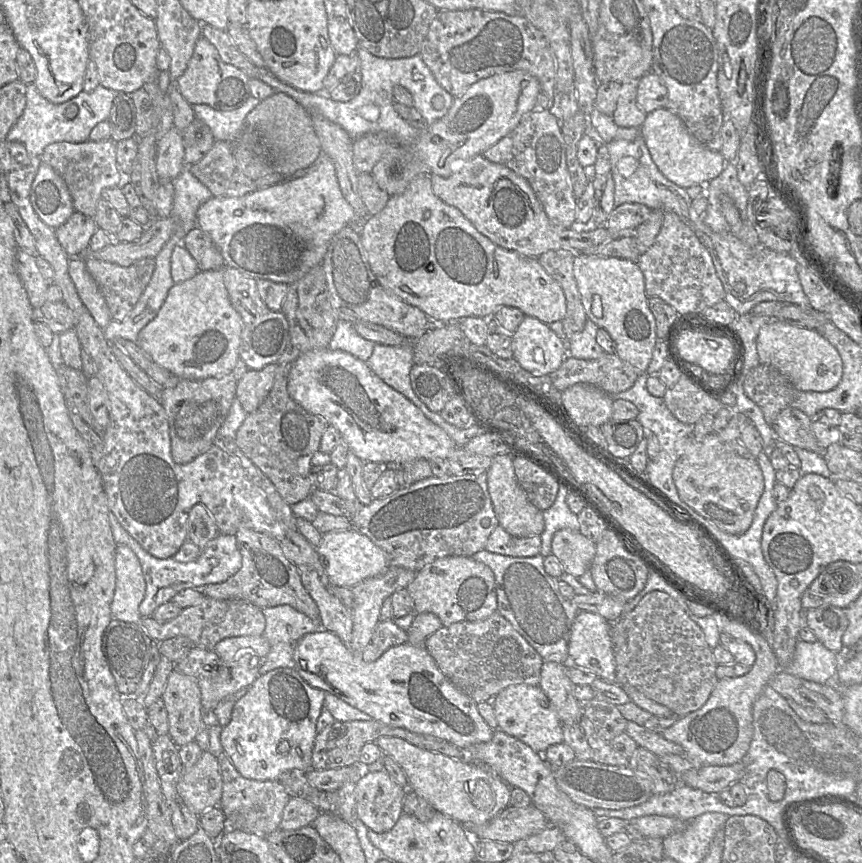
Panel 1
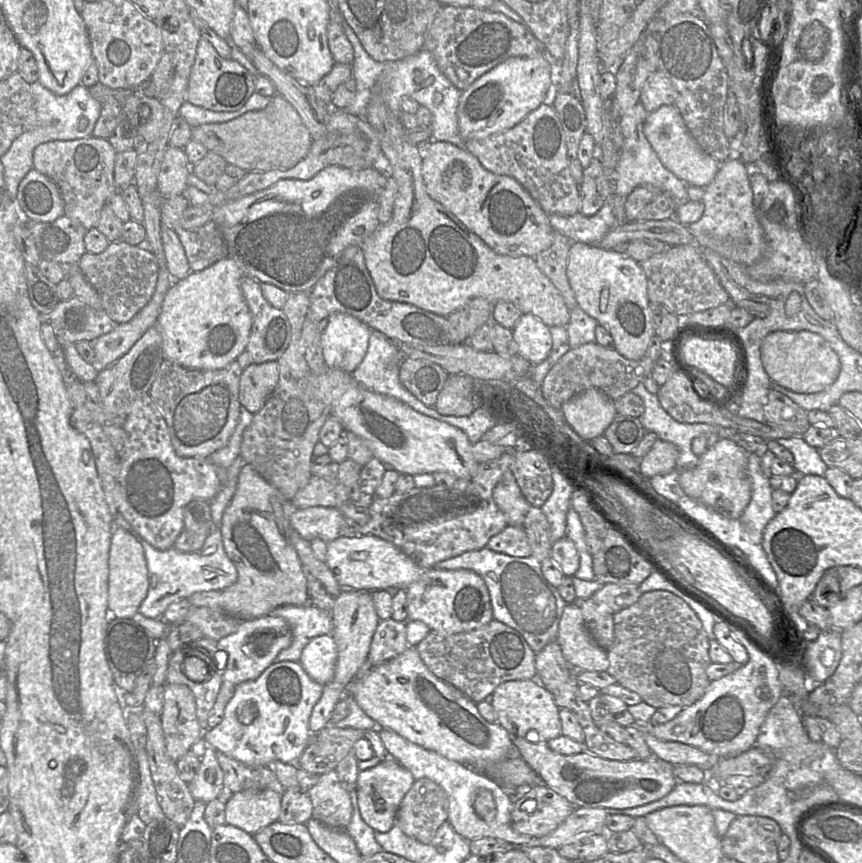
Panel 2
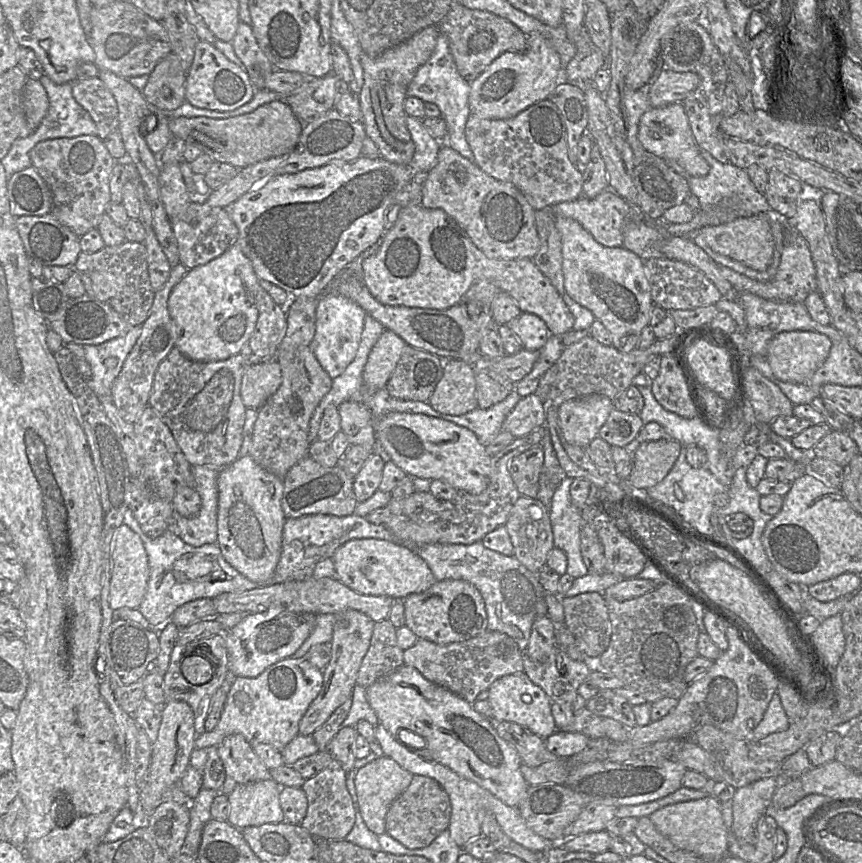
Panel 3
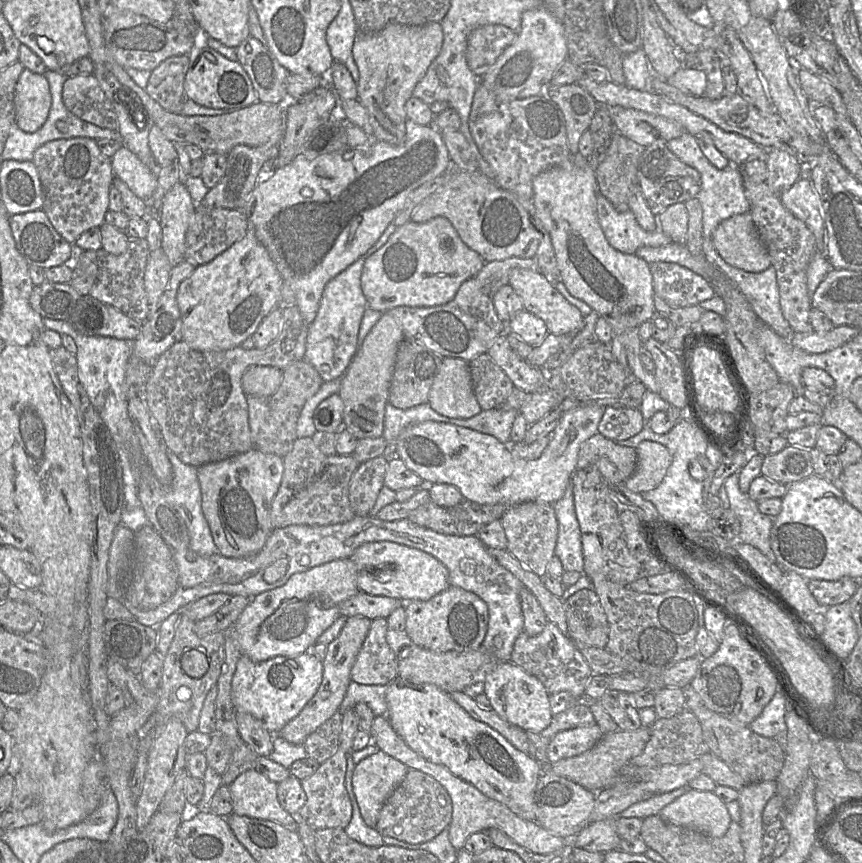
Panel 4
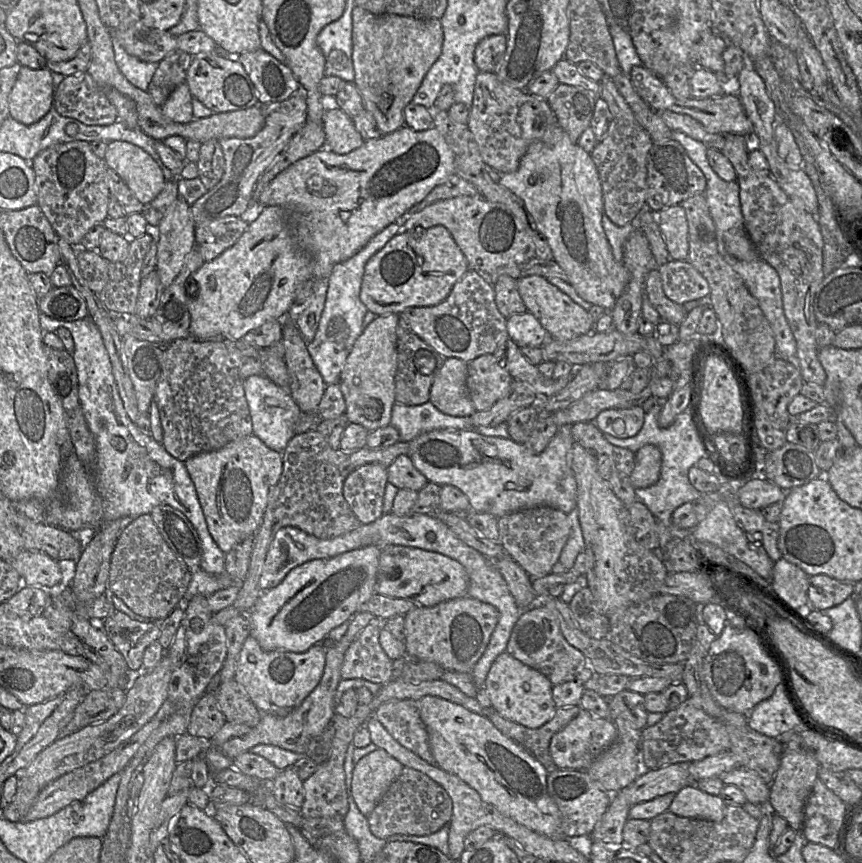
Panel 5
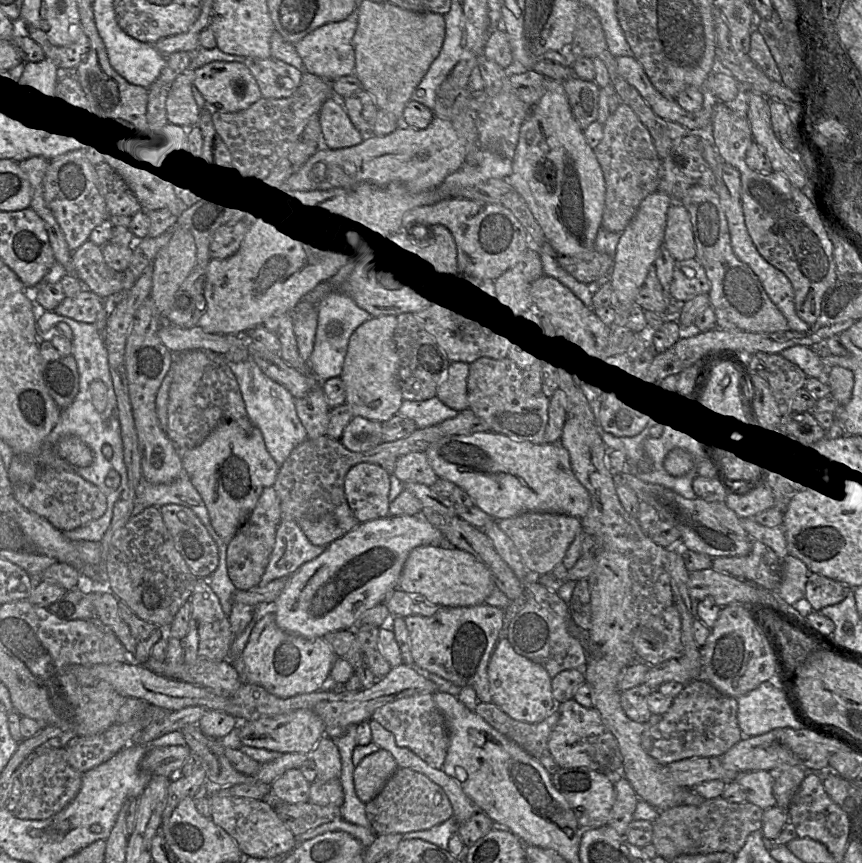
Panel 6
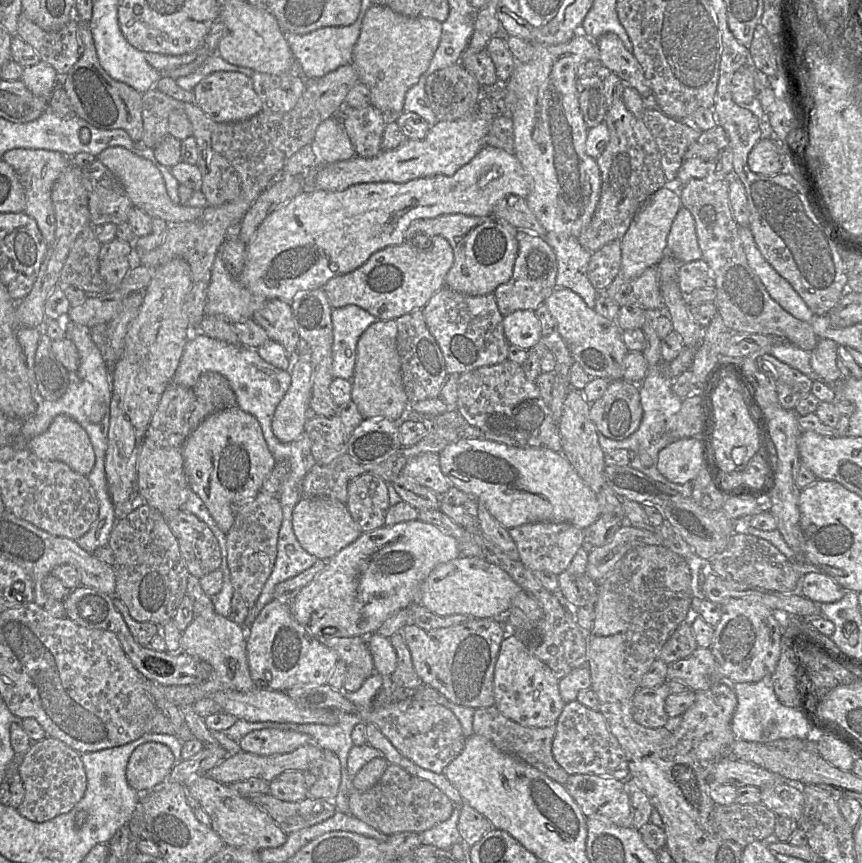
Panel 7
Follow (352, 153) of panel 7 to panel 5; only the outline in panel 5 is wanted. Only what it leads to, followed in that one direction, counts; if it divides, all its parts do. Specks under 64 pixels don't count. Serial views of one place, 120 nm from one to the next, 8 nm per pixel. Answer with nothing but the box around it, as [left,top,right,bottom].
[323,107,364,154]

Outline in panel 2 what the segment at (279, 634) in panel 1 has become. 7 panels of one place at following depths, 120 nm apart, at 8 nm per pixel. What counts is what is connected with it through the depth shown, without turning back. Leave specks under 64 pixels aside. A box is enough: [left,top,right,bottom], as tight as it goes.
[269,604,332,663]

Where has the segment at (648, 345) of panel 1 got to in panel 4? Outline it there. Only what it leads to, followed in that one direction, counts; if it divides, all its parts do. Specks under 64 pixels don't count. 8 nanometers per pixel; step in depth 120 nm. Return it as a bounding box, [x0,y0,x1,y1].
[533,156,655,369]

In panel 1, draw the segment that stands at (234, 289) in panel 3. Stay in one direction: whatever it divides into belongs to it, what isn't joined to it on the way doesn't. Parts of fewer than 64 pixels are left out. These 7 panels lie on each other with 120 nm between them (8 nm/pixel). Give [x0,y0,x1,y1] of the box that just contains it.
[136,268,243,380]

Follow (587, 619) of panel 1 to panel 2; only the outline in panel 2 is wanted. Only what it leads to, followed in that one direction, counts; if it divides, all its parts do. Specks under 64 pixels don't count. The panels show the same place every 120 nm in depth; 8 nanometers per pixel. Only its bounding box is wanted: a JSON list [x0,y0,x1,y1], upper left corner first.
[557,603,607,671]

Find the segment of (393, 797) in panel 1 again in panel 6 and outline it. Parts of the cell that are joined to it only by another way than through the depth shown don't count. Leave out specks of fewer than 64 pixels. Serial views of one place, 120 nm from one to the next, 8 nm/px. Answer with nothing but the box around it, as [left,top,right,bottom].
[353,750,398,804]

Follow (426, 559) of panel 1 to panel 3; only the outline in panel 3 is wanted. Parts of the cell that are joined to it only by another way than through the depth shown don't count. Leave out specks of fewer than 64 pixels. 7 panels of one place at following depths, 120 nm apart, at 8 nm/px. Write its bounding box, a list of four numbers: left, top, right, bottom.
[384,425,546,546]

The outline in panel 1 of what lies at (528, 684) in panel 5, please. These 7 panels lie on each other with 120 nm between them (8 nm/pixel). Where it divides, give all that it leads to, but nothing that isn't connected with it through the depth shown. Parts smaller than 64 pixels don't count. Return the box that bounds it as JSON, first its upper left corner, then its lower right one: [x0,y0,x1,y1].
[492,684,564,754]

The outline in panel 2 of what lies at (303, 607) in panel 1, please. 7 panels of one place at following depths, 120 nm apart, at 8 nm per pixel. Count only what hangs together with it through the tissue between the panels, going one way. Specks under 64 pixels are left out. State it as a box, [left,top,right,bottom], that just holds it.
[218,464,309,621]

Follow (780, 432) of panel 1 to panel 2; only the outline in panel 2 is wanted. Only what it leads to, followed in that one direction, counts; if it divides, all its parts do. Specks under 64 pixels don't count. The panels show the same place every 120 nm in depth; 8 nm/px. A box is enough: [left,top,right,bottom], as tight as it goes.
[763,389,810,436]

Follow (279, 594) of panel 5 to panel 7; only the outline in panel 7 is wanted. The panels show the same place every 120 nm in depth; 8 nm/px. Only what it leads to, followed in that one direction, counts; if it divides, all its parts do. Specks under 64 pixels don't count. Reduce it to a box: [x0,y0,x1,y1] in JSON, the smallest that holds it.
[290,519,460,639]

